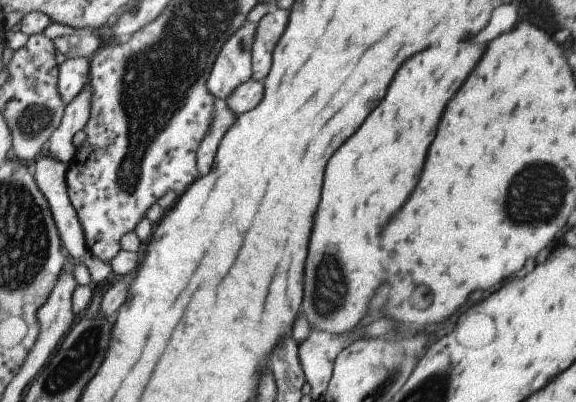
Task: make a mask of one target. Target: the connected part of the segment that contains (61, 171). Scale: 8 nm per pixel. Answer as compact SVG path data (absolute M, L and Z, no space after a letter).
M51 155L45 156L35 163L35 179L54 212L64 250L73 258L83 258L88 251L87 239L69 196L68 170L69 163L59 162Z

